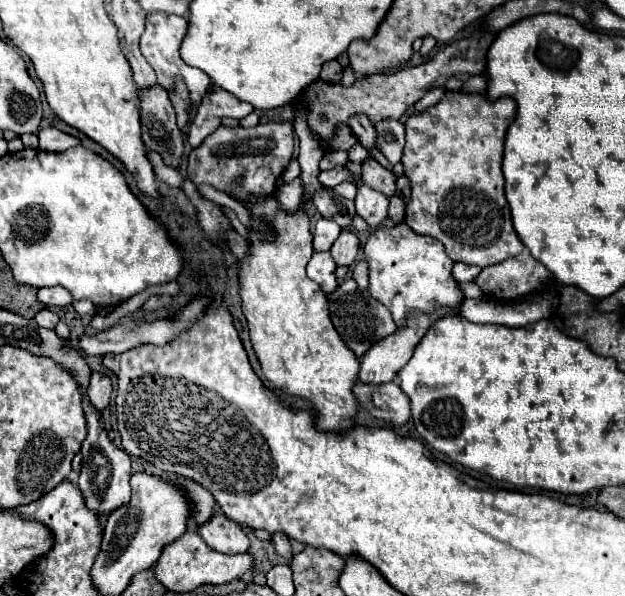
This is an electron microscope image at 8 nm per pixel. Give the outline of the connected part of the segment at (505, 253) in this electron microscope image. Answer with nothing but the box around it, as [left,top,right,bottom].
[403,91,525,265]

